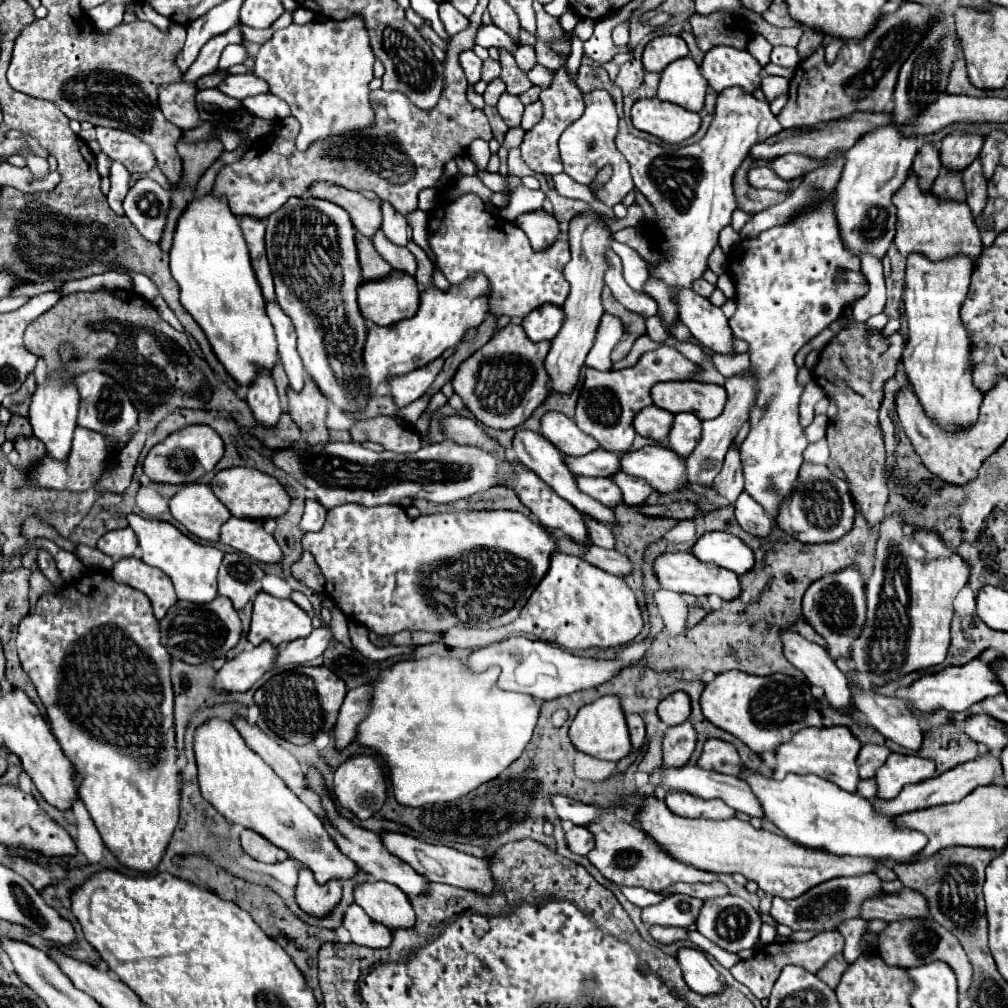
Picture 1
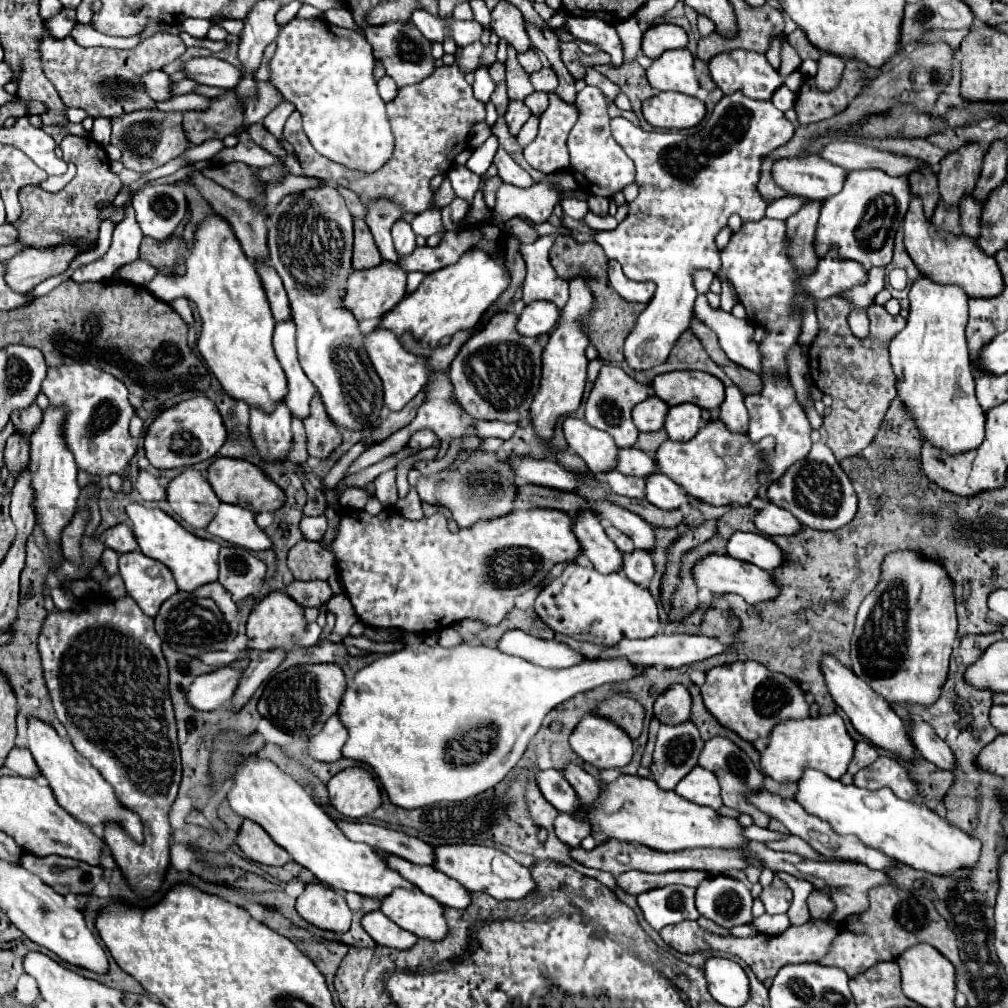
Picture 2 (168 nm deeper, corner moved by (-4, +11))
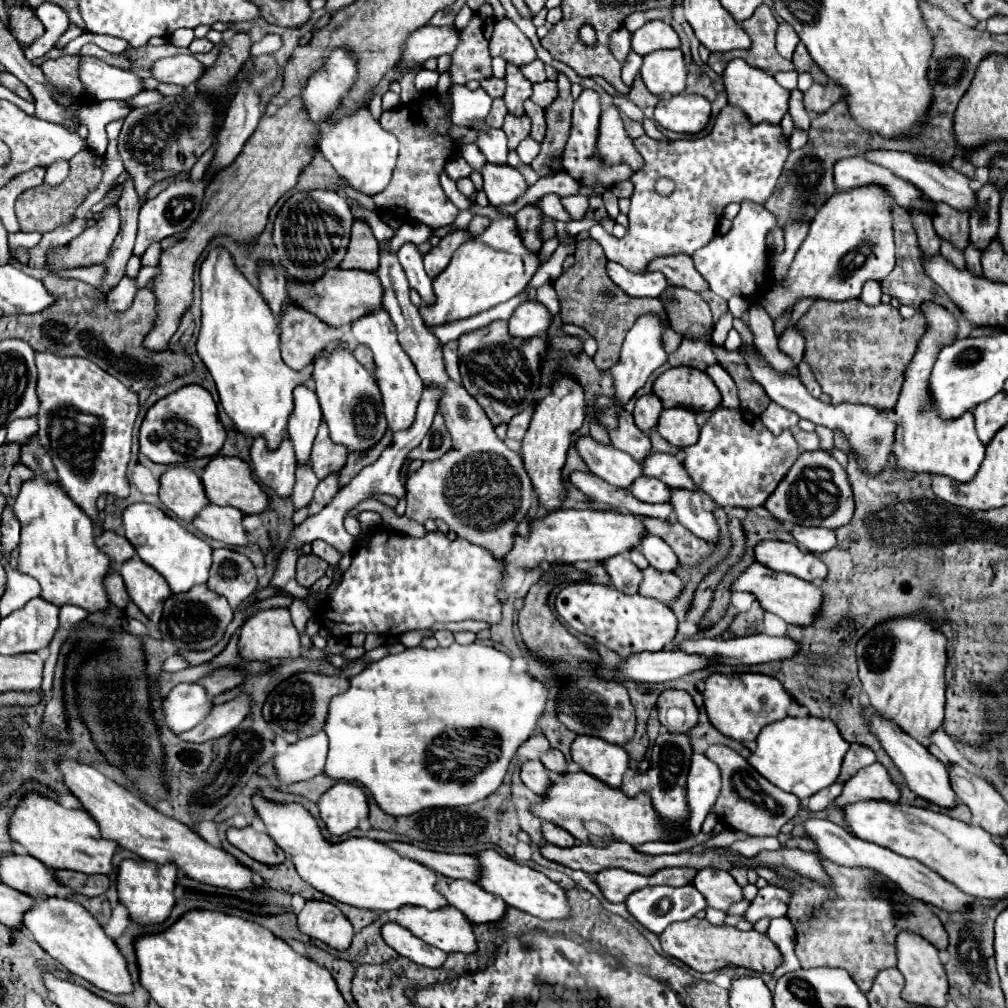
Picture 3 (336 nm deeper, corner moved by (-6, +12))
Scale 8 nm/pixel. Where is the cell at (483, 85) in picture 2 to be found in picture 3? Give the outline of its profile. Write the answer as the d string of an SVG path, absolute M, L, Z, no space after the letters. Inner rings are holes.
M450 87L452 93L452 123L470 127L474 121L484 121L490 113L492 97L484 89L470 91L468 87Z

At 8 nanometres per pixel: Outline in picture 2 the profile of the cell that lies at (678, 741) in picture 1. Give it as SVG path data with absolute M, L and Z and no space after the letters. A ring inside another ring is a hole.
M692 722L678 726L662 724L656 738L654 762L650 766L652 780L662 790L674 790L676 784L696 766L704 742Z

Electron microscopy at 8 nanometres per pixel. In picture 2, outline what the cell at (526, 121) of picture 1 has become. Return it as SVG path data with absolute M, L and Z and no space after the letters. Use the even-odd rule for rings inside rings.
M532 116L532 118L522 126L522 130L520 130L520 134L518 134L518 144L520 144L520 148L526 148L526 146L536 138L536 134L538 134L538 118Z

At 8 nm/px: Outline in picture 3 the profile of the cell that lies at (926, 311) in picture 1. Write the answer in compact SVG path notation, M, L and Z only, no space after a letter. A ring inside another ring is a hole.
M924 301L920 305L920 313L926 319L926 331L918 341L914 357L906 365L904 383L900 389L898 403L894 407L894 419L896 419L894 455L900 469L904 471L904 477L914 477L916 473L938 473L964 483L970 481L970 477L978 471L984 459L984 443L978 439L974 427L974 415L964 413L962 417L956 419L942 419L928 387L930 371L936 363L940 349L952 345L958 339L956 337L958 321L952 311L934 301Z

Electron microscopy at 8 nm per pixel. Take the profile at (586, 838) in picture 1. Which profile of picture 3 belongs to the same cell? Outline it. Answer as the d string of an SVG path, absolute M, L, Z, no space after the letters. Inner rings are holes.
M550 821L544 823L542 833L544 833L546 841L552 843L552 845L560 845L560 847L572 847L572 845L576 845L576 839L568 831L560 829L558 825L552 825Z

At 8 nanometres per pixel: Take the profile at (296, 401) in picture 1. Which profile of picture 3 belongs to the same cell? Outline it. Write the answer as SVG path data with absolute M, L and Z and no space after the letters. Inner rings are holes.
M322 421L318 435L314 439L312 455L310 455L310 461L312 461L312 467L318 475L318 479L324 479L328 473L340 471L346 465L346 455L348 455L348 449L330 439L328 427Z

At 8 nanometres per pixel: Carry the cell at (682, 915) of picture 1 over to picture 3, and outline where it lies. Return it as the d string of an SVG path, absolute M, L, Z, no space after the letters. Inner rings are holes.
M660 885L660 887L640 889L626 899L626 905L628 905L628 911L634 915L634 919L642 923L646 929L650 929L652 933L662 933L670 923L688 921L700 909L706 909L704 897L696 891L694 885L686 885L686 887L666 887L666 885L662 887Z

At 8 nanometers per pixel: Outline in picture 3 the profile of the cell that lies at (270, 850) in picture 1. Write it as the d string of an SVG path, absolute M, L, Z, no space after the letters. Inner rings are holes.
M230 827L226 831L228 841L238 847L240 851L244 851L246 855L250 855L252 859L266 863L266 865L278 865L286 859L284 851L278 849L278 845L264 833L264 831L256 831L254 827L244 827L244 829L236 829Z

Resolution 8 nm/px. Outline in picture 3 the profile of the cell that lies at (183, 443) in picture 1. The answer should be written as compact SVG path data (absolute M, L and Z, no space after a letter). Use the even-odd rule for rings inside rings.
M186 385L152 405L140 427L140 451L154 463L174 465L216 455L226 439L212 395L200 385Z

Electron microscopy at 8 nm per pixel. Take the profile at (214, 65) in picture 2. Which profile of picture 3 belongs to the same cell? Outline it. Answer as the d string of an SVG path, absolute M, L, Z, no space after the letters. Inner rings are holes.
M176 55L158 59L152 67L152 73L162 83L176 83L186 87L196 83L206 73L206 67L194 55Z

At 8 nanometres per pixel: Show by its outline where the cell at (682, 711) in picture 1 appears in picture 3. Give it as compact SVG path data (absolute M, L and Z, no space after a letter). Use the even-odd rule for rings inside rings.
M666 689L658 695L658 717L670 733L686 733L698 721L698 709L686 691Z

